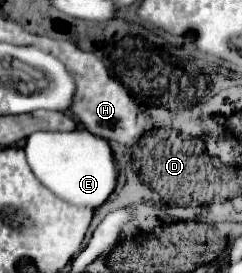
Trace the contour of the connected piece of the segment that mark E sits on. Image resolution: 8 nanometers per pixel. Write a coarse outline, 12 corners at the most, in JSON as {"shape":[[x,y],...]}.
{"shape":[[37,131],[35,177],[59,199],[97,209],[115,189],[105,139]]}

